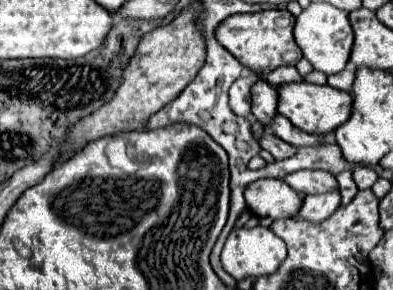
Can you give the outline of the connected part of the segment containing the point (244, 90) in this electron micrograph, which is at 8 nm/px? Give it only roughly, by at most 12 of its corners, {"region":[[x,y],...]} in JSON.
{"region":[[258,74],[242,76],[230,86],[230,108],[250,118],[250,88]]}

